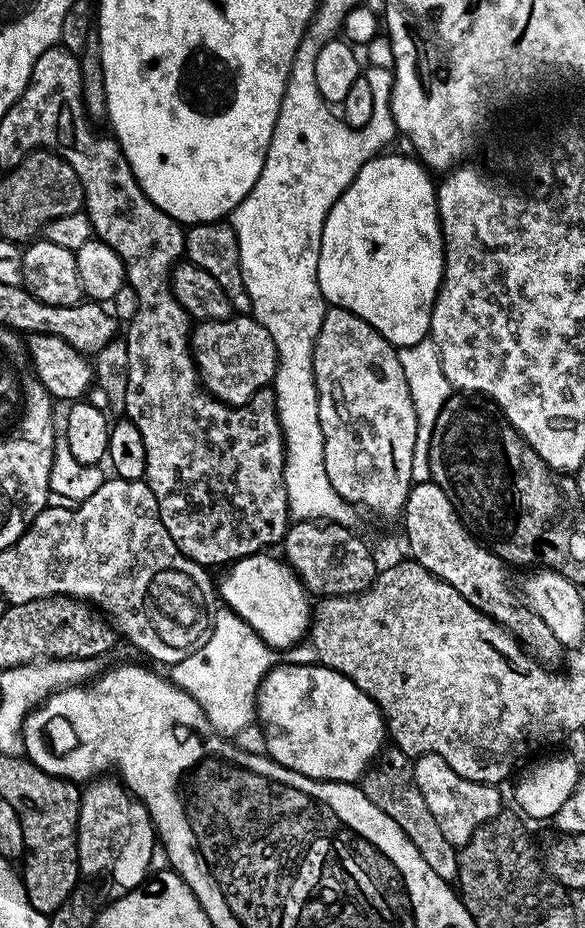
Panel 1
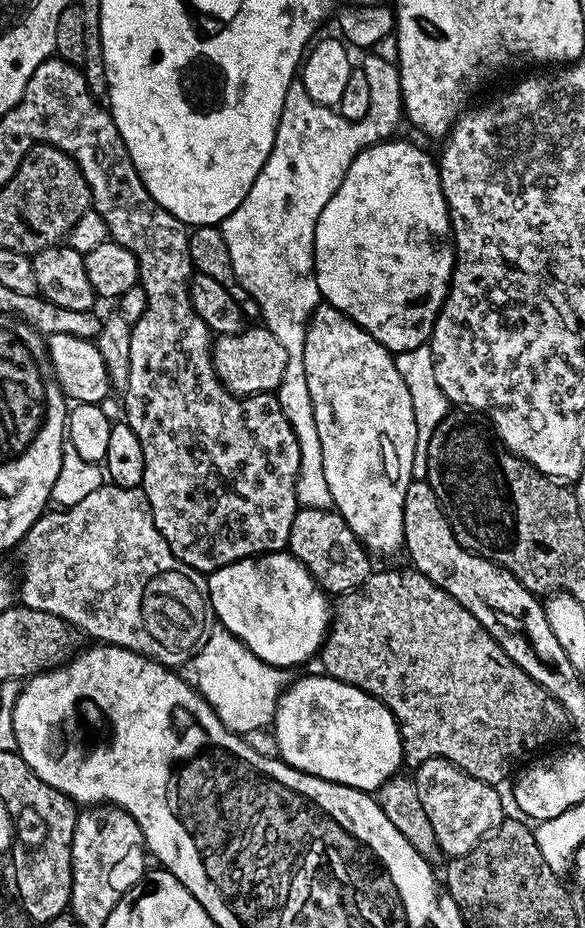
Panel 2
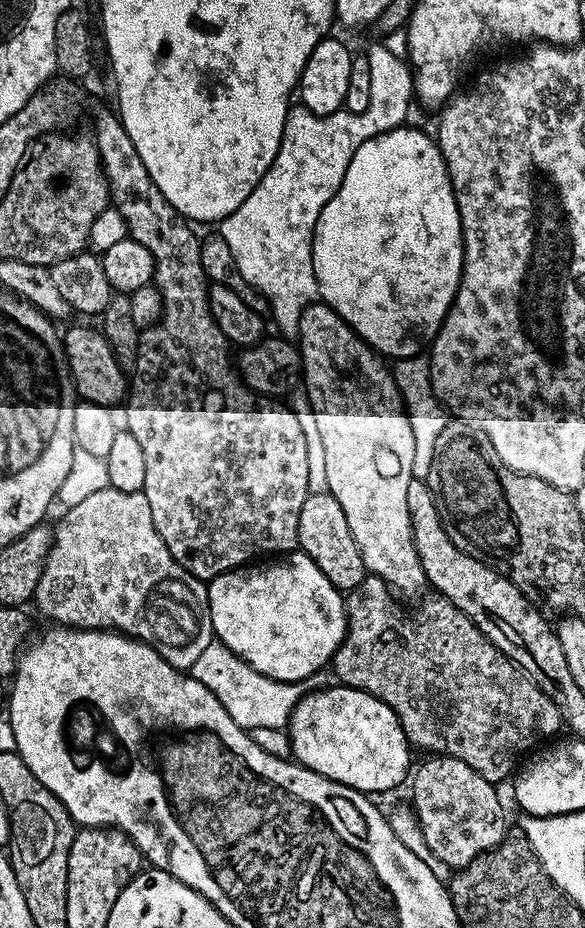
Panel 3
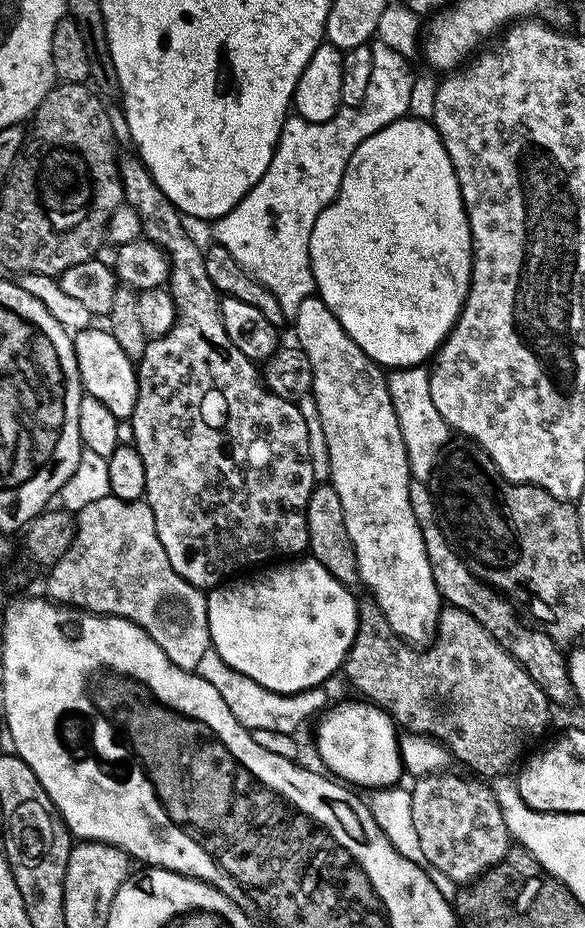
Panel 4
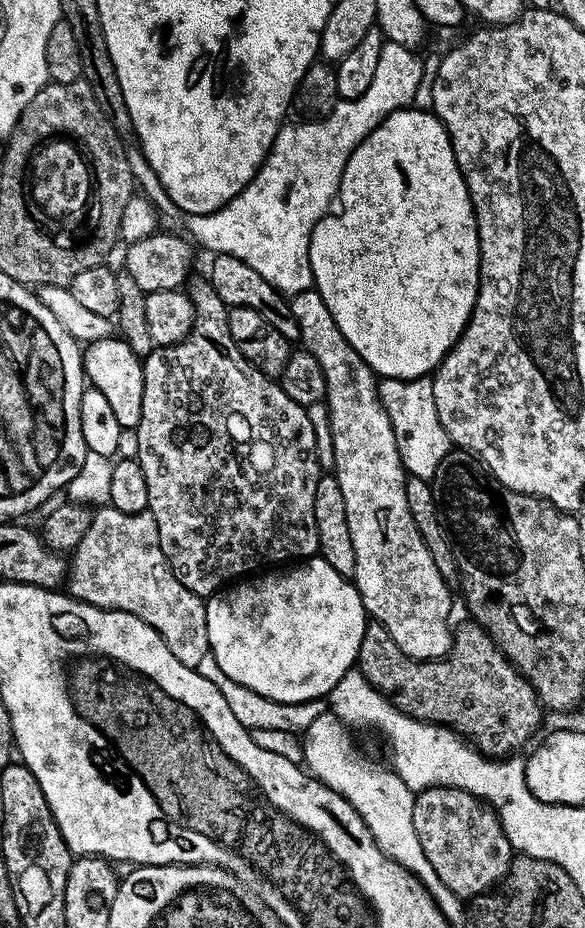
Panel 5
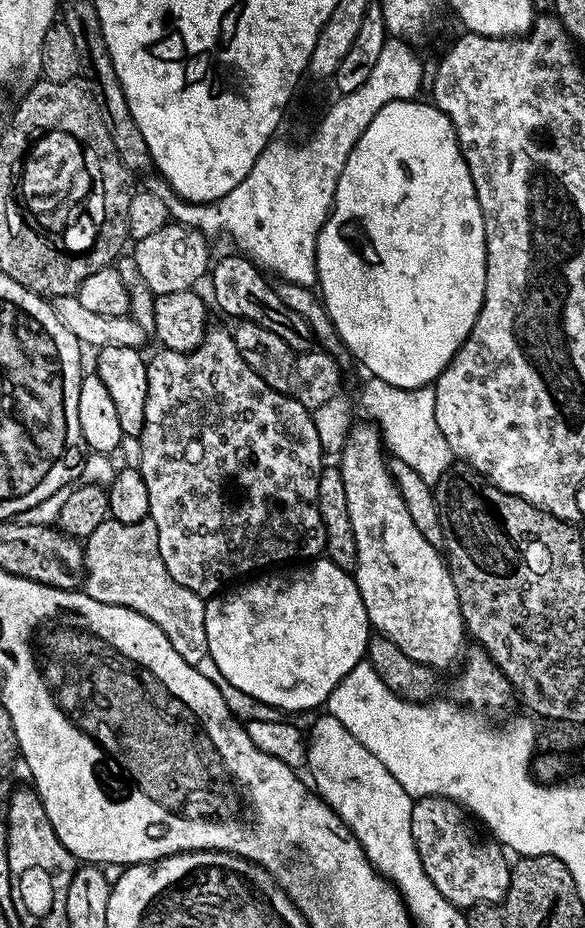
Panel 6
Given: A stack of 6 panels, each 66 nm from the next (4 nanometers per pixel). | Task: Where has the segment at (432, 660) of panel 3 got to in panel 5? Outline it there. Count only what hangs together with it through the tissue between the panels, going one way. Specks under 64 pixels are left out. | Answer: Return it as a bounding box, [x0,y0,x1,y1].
[358,622,542,758]

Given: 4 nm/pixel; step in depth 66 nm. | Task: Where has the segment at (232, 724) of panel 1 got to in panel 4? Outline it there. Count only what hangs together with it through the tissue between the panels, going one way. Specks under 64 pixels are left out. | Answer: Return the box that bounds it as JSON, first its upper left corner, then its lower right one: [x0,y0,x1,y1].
[195,648,348,735]

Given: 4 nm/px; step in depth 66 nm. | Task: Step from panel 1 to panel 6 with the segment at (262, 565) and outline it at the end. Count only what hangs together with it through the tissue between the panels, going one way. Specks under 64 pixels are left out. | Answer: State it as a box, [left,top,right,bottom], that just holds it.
[204,558,370,714]

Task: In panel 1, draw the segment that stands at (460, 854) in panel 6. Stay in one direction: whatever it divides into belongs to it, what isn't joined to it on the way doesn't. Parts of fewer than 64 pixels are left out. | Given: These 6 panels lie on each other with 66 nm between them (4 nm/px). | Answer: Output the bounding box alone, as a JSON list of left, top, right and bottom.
[412,754,502,849]

